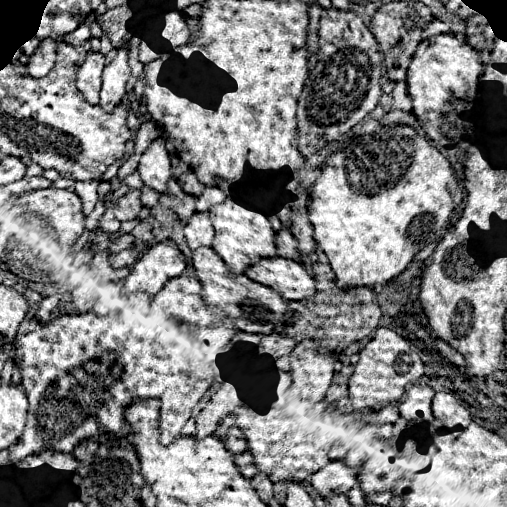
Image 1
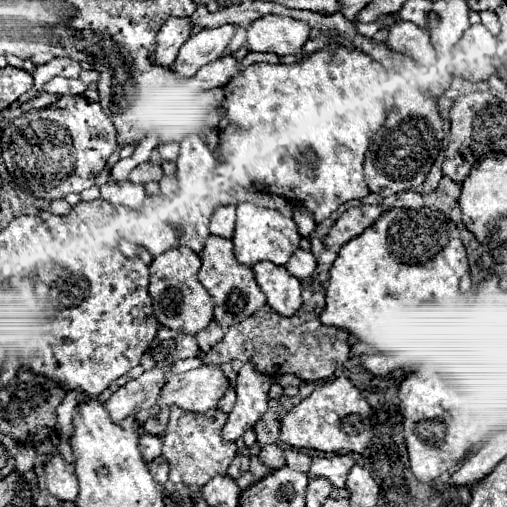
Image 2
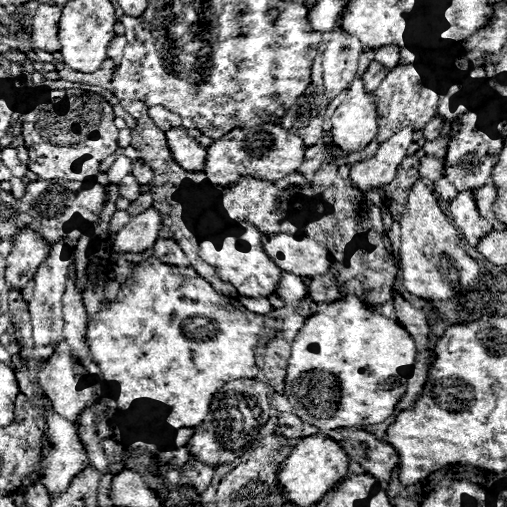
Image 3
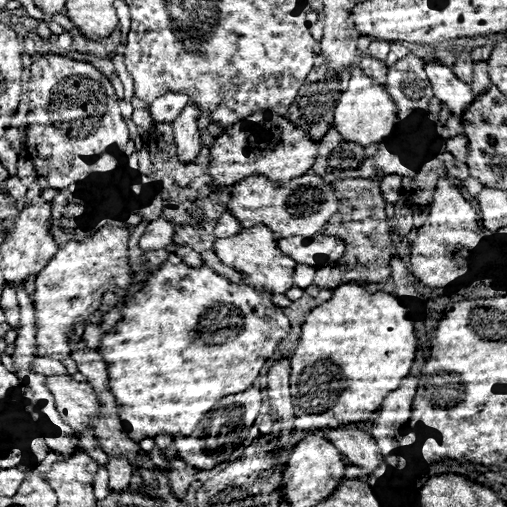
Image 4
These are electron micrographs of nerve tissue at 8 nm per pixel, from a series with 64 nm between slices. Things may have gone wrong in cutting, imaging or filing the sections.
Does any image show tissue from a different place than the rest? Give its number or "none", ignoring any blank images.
none

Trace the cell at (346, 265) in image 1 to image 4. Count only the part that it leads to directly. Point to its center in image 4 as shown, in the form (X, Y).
(351, 353)

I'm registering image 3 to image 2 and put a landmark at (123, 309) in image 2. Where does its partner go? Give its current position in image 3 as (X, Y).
(242, 104)

